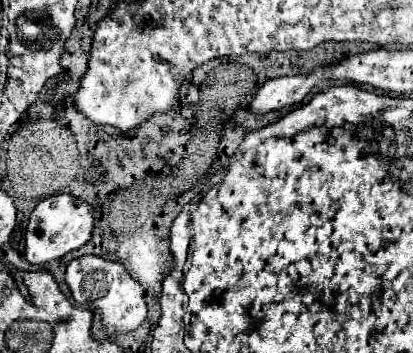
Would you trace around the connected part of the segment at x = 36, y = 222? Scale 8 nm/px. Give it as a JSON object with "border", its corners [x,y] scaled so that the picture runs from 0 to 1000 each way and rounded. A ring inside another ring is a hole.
{"border":[[[131,550],[107,561],[77,601],[63,652],[63,737],[73,748],[107,748],[140,737],[169,708],[203,697],[223,674],[228,601],[223,584],[169,550]]]}

